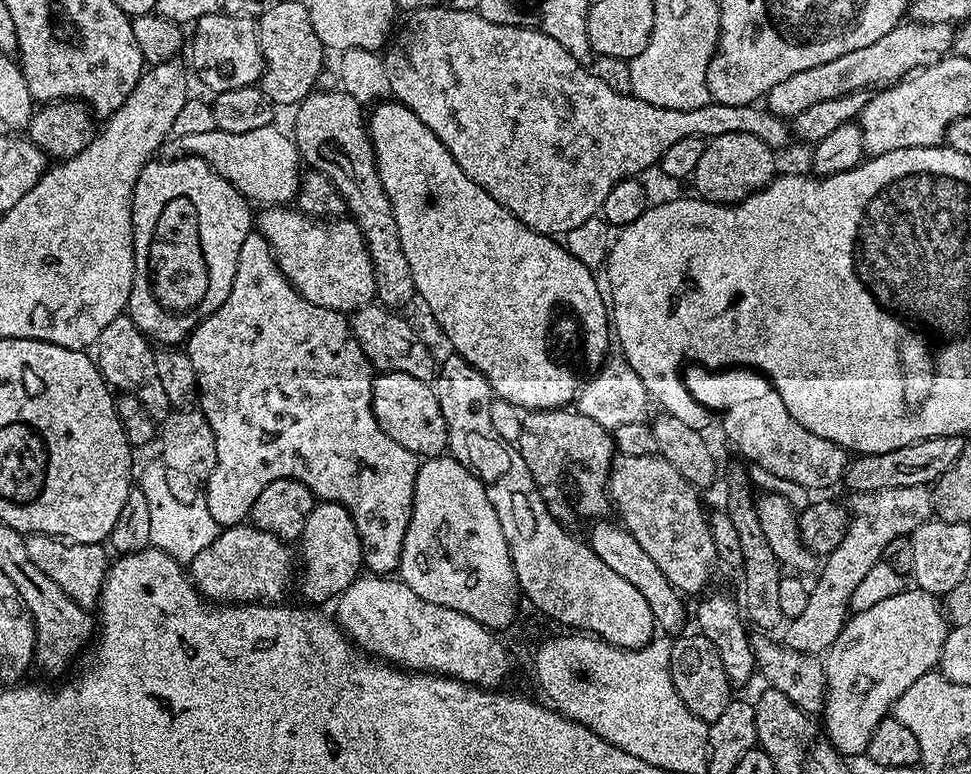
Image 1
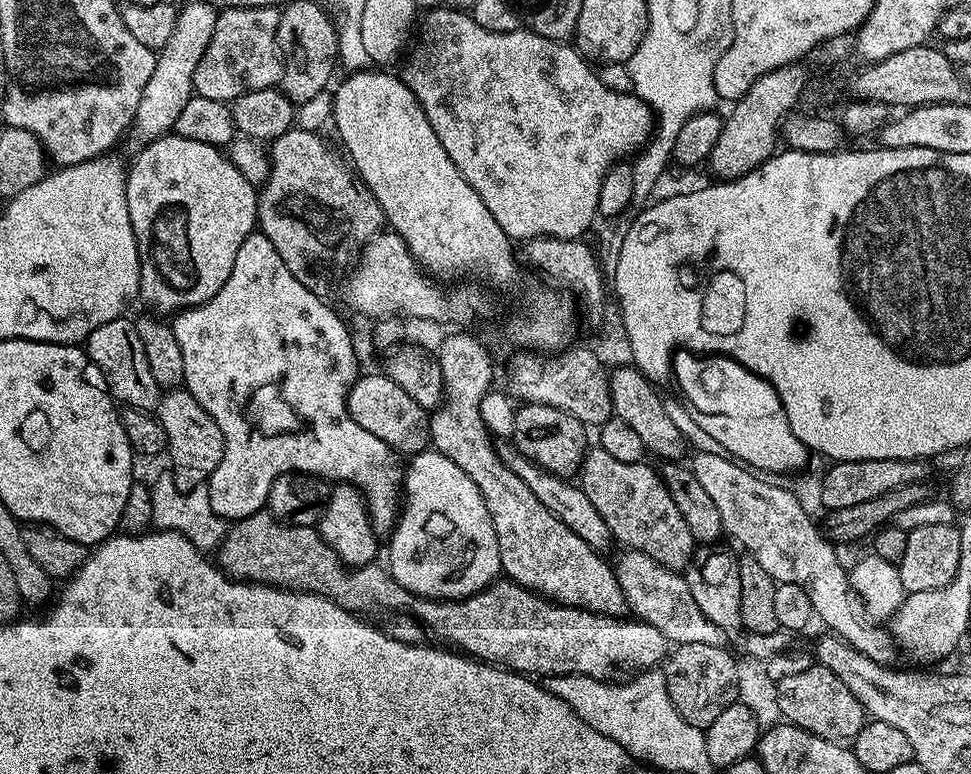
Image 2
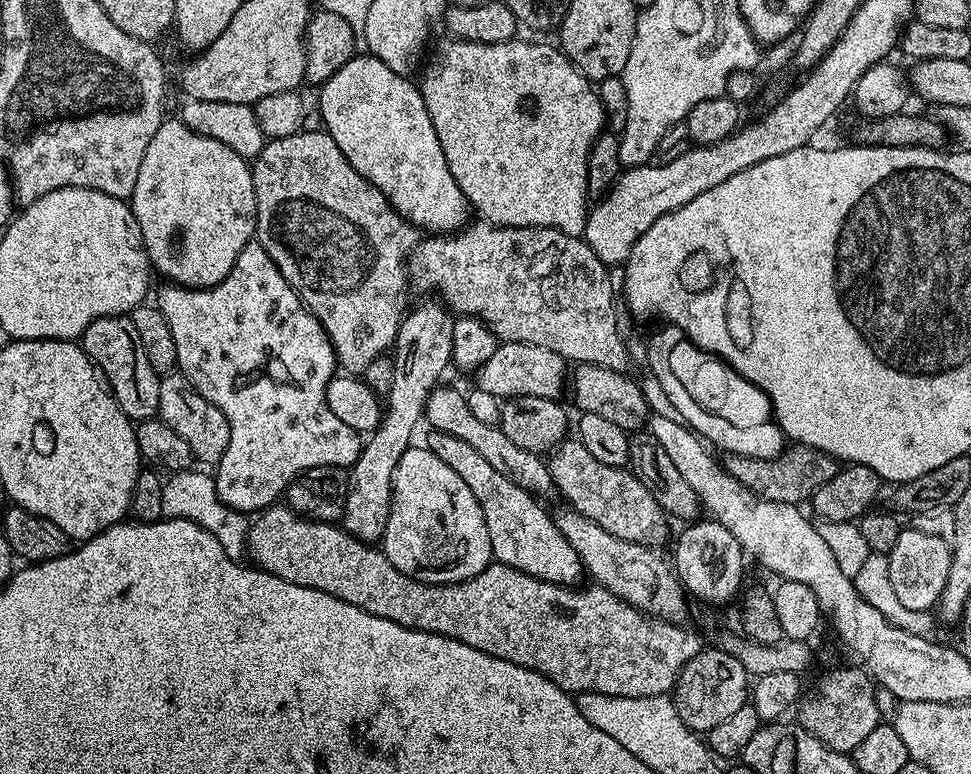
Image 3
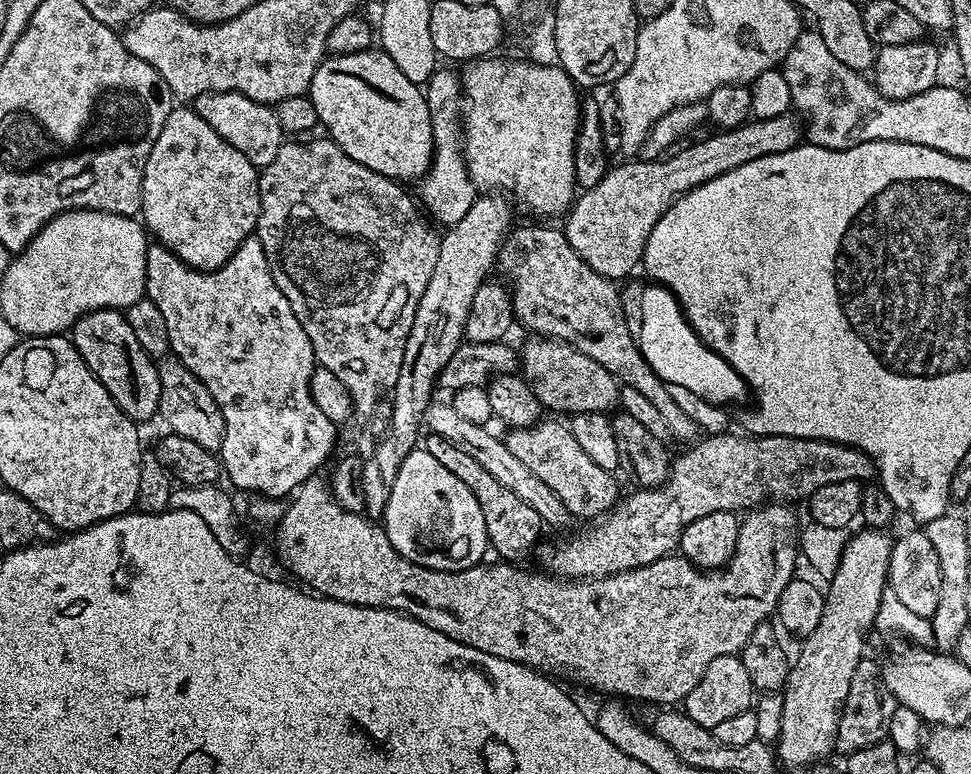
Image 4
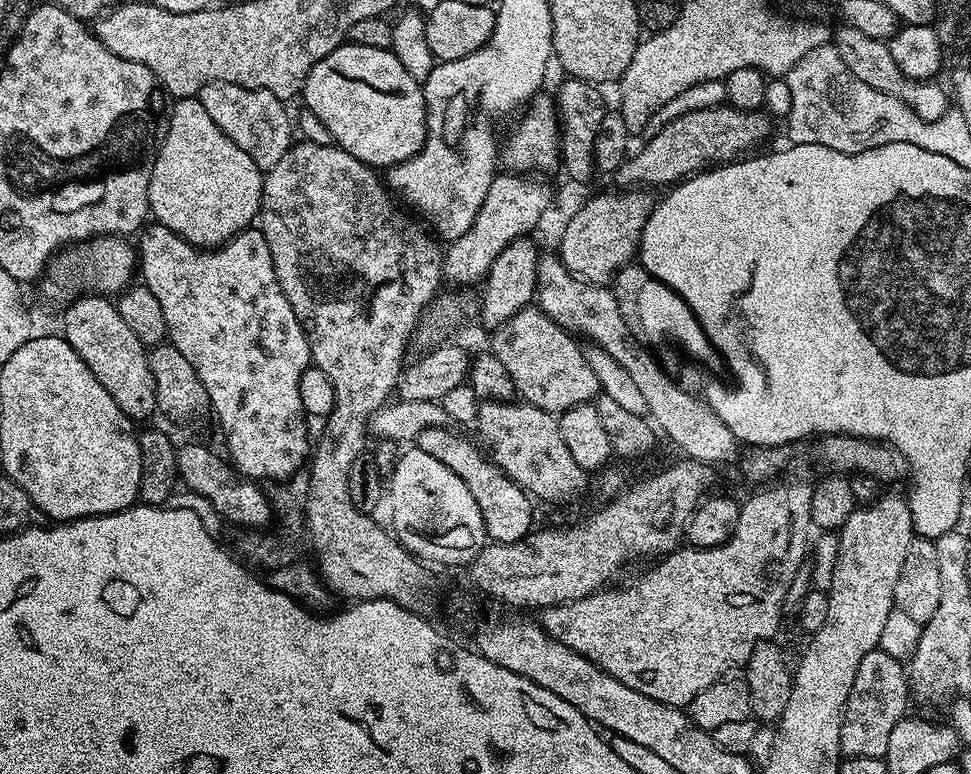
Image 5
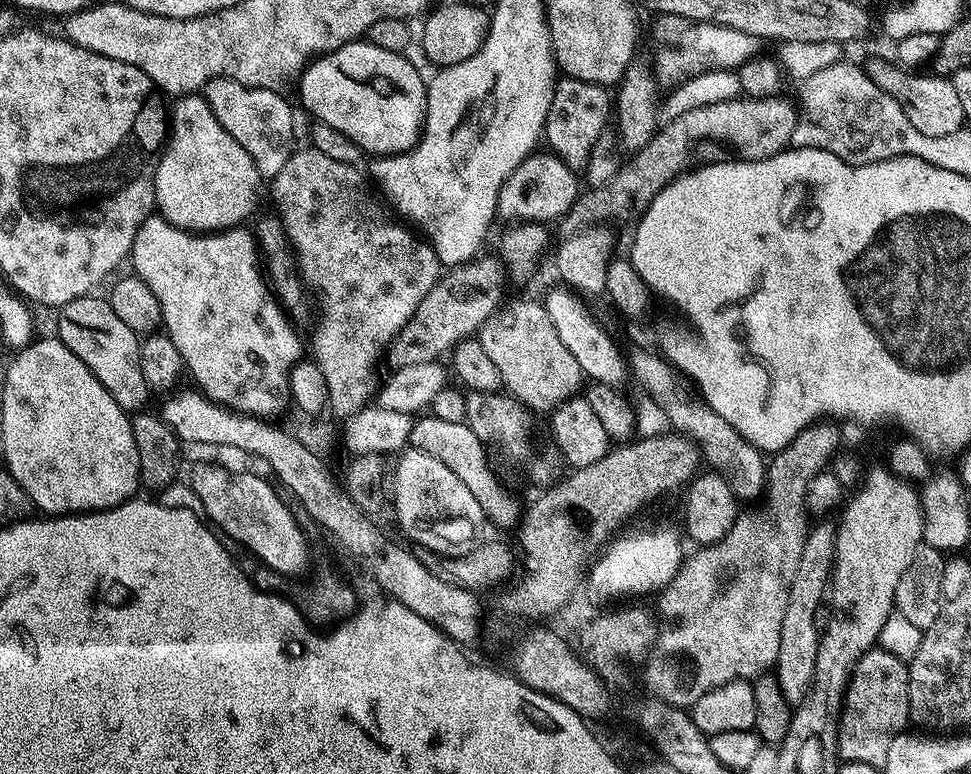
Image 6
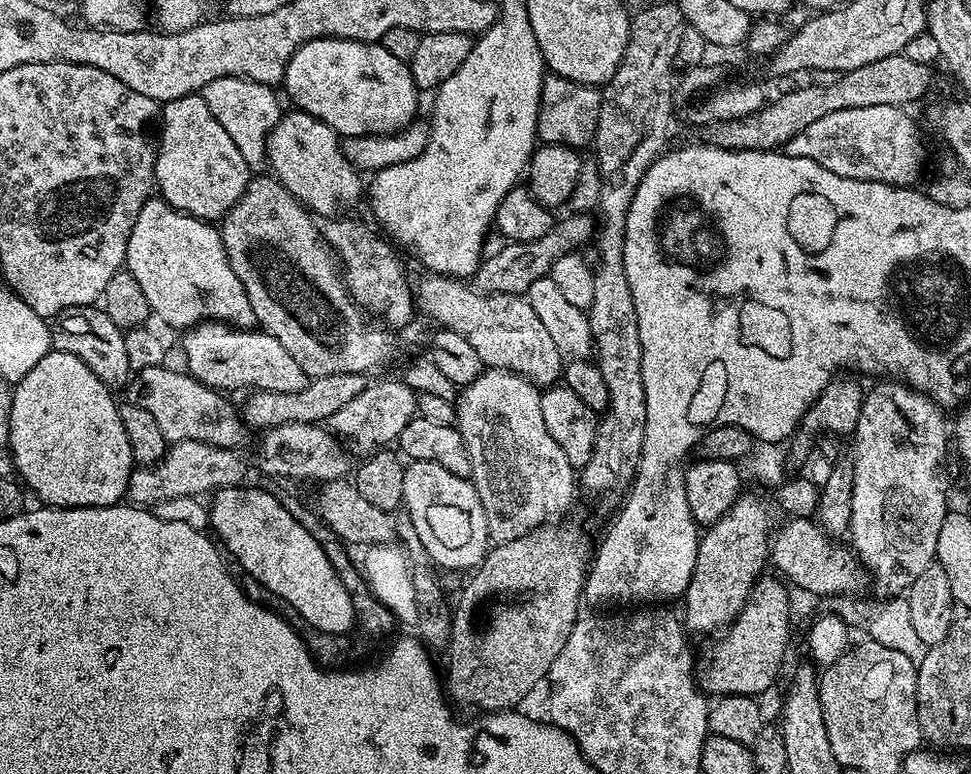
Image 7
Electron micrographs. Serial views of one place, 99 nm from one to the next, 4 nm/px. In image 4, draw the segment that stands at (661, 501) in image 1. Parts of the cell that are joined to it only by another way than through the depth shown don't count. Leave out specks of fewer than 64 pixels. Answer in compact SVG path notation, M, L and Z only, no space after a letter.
M544 418L531 428L513 428L507 434L509 436L505 435L503 441L510 454L530 466L530 471L542 482L546 482L546 486L550 486L558 498L562 498L562 506L566 506L573 518L599 518L621 499L622 491L615 480L617 477L602 470L602 466L597 466L585 454L567 423L559 424L556 420Z

